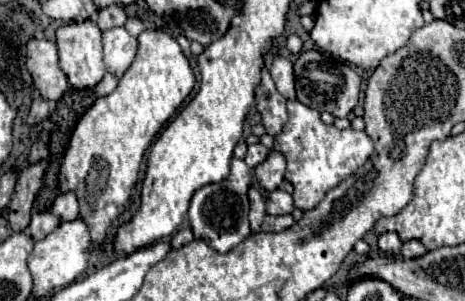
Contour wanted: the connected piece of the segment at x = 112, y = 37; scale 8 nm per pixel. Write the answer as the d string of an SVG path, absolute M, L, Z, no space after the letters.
M114 27L102 33L104 41L104 63L110 73L122 77L124 71L132 65L138 41L124 27Z

